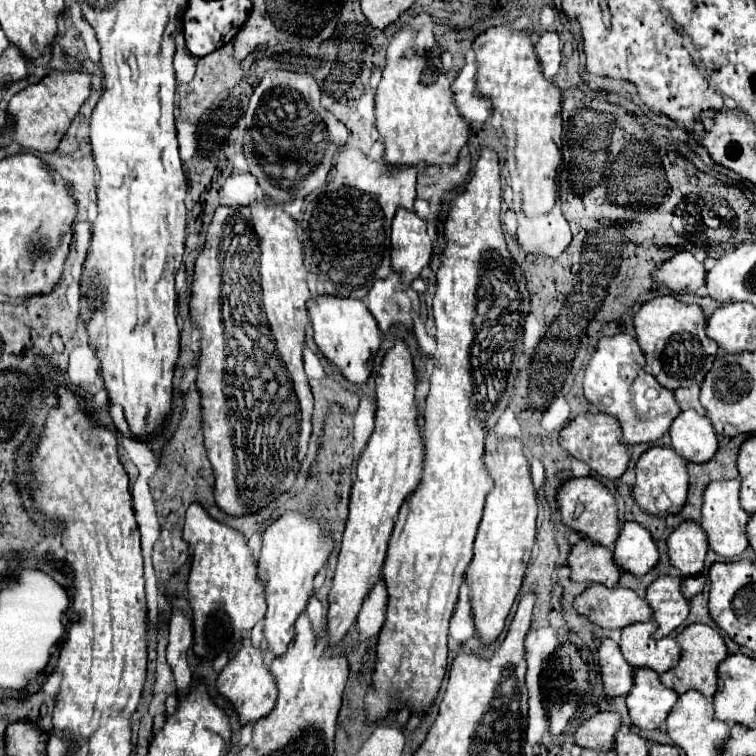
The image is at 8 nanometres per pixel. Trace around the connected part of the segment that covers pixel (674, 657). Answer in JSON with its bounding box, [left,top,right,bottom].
[620,621,680,673]

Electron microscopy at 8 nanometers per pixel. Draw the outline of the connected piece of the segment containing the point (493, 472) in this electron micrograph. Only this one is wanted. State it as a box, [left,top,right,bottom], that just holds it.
[466,431,538,645]

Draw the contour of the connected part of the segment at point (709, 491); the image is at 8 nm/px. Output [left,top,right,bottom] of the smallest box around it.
[700,479,750,559]

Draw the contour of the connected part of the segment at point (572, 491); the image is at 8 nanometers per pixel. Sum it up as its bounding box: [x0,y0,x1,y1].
[556,477,618,549]

